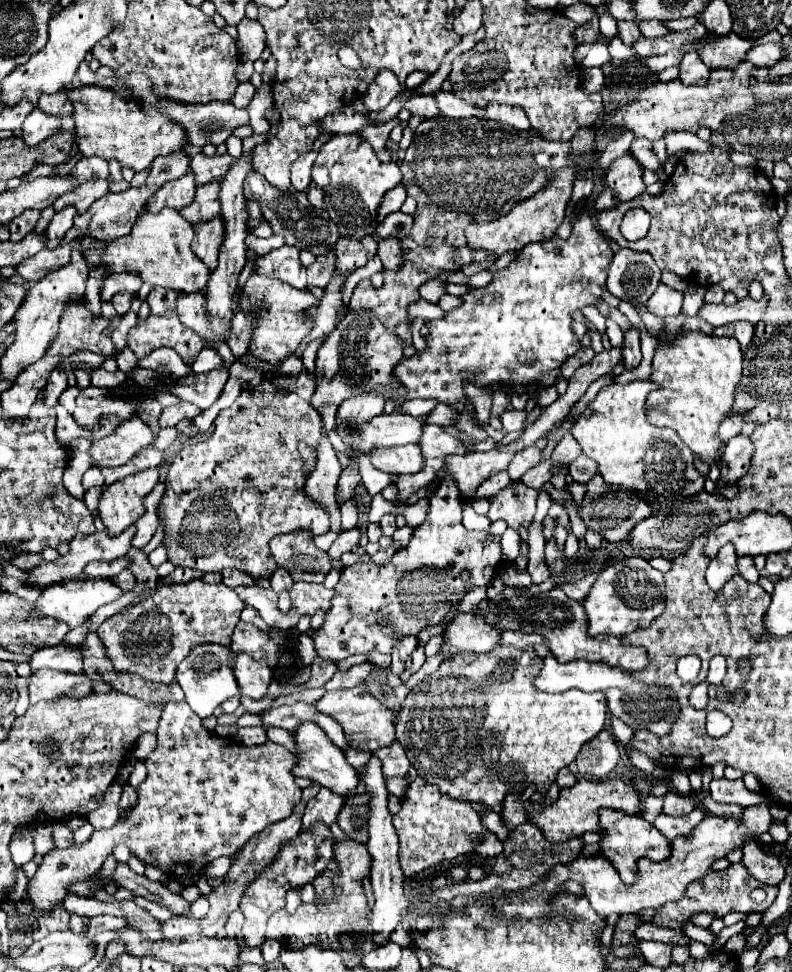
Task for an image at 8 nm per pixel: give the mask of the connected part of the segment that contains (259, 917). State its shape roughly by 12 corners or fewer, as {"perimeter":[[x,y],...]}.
{"perimeter":[[329,826],[283,844],[241,896],[243,940],[261,946],[267,918],[333,862]]}

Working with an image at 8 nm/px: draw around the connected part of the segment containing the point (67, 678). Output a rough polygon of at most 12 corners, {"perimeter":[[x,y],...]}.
{"perimeter":[[41,668],[31,674],[29,700],[59,702],[91,694],[85,674]]}

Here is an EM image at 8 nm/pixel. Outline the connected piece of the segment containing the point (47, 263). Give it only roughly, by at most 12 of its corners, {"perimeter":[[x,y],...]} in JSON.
{"perimeter":[[77,239],[45,248],[15,266],[29,282],[43,278],[69,260]]}

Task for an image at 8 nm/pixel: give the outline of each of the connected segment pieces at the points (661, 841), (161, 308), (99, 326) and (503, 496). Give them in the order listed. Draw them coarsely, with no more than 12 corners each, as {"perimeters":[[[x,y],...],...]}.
{"perimeters":[[[601,810],[599,850],[635,880],[639,858],[665,860],[669,840],[633,814]],[[151,290],[149,318],[129,330],[127,346],[145,356],[159,346],[187,362],[203,340],[179,322],[175,290]],[[85,302],[63,312],[49,352],[61,360],[81,350],[111,356],[117,347],[101,334],[109,320]],[[512,481],[489,498],[487,518],[529,528],[538,490]]]}

